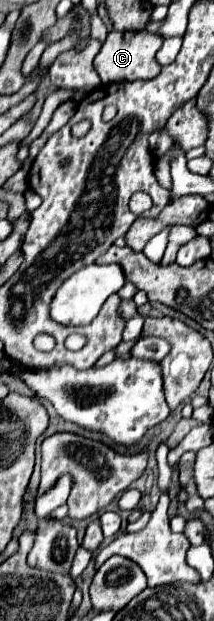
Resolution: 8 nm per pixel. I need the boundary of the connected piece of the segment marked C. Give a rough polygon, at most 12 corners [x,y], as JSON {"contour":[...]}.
{"contour":[[111,32],[95,58],[103,84],[151,80],[163,38]]}

